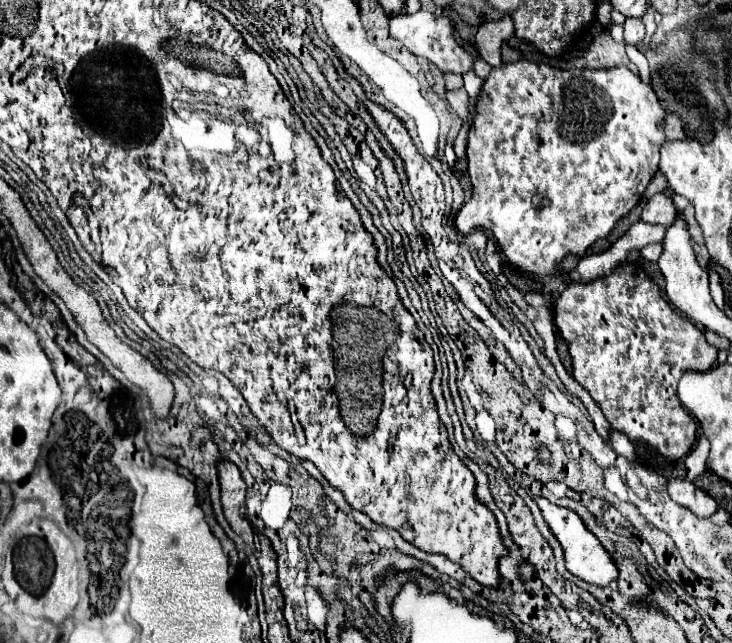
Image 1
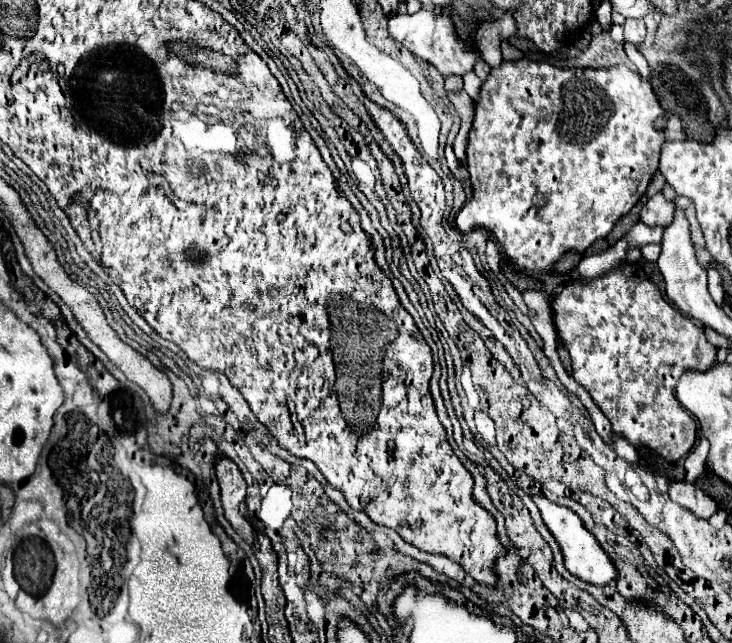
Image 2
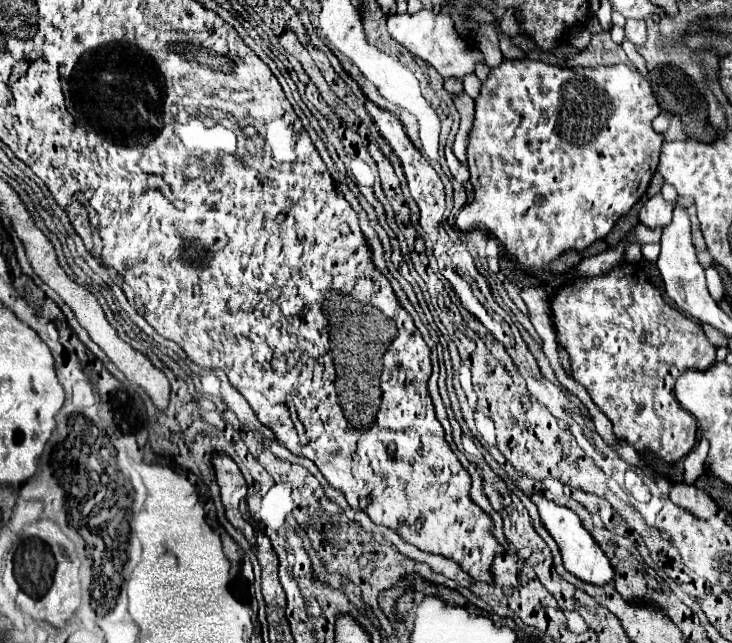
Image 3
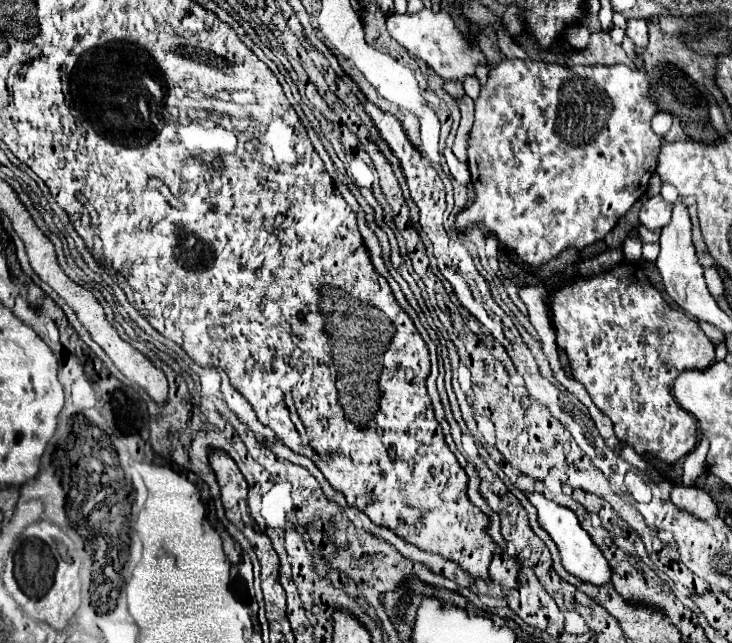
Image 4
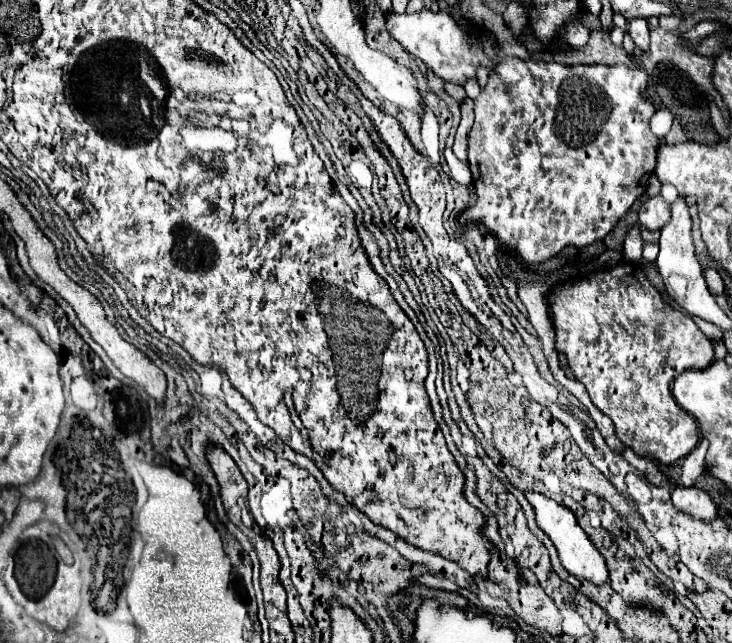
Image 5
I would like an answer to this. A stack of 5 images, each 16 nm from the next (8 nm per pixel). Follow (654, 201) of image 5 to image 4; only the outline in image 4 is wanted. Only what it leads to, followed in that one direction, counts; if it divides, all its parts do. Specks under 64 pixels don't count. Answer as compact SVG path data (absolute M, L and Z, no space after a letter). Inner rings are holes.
M660 194L652 196L642 208L640 208L640 222L646 228L664 228L672 220L672 204L668 204Z

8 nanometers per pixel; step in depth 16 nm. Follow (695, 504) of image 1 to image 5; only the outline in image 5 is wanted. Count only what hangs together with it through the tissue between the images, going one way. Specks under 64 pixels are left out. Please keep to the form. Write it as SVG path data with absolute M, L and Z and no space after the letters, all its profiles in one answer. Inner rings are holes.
M676 486L672 490L672 502L678 510L690 514L696 520L712 520L716 518L716 504L712 498L698 488L686 488L686 486Z

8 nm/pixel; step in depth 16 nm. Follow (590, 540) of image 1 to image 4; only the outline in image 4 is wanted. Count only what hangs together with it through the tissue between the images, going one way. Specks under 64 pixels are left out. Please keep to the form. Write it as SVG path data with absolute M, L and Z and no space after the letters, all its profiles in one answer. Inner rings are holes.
M526 494L530 498L530 502L536 506L538 510L538 520L540 520L540 526L552 536L552 540L556 542L558 550L560 550L560 558L562 558L562 566L574 574L576 578L584 580L584 582L590 582L590 584L608 584L610 578L612 578L612 568L608 568L608 560L604 558L604 554L596 548L594 540L588 538L588 532L580 526L580 520L578 516L570 510L570 508L564 508L548 498L544 498L542 494Z

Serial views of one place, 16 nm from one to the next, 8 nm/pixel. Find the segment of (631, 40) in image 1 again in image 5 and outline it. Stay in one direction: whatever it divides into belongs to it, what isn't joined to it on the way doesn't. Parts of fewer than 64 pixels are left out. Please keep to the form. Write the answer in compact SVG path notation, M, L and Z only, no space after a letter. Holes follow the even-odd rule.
M628 20L628 34L638 48L648 50L648 22L646 20Z

